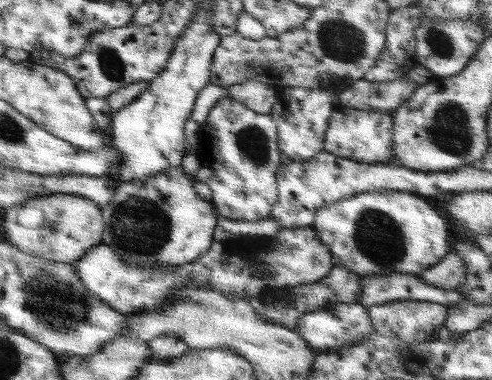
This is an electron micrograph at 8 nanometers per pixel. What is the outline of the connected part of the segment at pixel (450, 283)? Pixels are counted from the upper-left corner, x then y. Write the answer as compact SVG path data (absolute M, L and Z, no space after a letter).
M449 251L442 262L417 276L428 285L443 289L455 289L459 284L465 282L466 263L459 253Z

